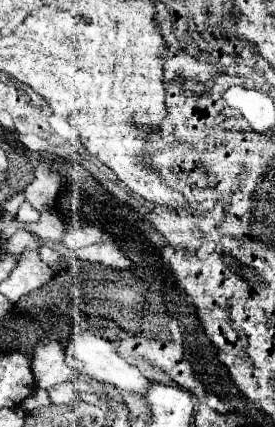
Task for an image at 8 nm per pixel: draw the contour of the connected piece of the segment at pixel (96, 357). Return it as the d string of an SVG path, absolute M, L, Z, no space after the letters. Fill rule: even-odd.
M84 330L72 332L72 336L70 336L70 340L68 340L66 348L64 348L64 358L66 358L66 362L70 362L70 360L86 360L86 366L70 366L70 368L74 368L76 372L88 374L88 376L92 376L92 378L96 378L100 382L114 384L114 386L118 386L122 390L136 392L136 394L144 394L144 386L148 386L148 380L144 378L144 374L138 368L134 368L126 360L122 360L116 354L114 346L108 340L96 336L92 332L88 332L88 330L86 332ZM84 338L86 338L86 342L84 342Z

